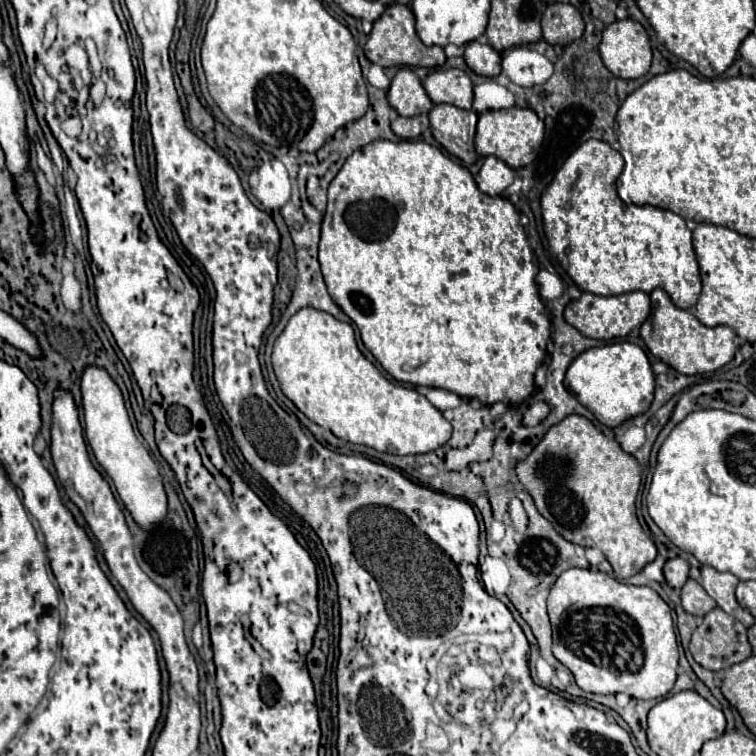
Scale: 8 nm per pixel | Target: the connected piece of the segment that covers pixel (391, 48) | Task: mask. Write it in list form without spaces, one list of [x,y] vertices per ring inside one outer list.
[[[390,4],[384,14],[374,22],[372,32],[366,42],[366,58],[378,66],[424,66],[440,68],[446,62],[444,50],[440,46],[424,46],[414,28],[414,14],[404,4]]]

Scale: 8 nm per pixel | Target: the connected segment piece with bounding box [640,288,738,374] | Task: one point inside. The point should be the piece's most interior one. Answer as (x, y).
(674, 335)

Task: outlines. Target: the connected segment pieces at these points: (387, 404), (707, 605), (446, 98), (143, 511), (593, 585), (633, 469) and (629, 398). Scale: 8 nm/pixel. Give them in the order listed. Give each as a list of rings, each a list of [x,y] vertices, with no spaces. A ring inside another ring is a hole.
[[[300,310],[300,314],[290,318],[288,326],[274,344],[272,366],[282,392],[296,404],[296,408],[318,426],[332,430],[332,434],[342,440],[364,444],[378,452],[408,456],[432,452],[444,446],[452,436],[452,424],[426,400],[426,396],[418,394],[414,388],[396,386],[386,380],[358,350],[352,326],[332,318],[330,314],[320,314],[320,310]]]
[[[690,578],[682,588],[682,608],[692,616],[702,618],[712,608],[716,608],[716,602],[706,594],[706,590],[696,580]]]
[[[448,68],[448,70],[434,70],[422,82],[426,94],[434,104],[452,104],[464,110],[472,108],[472,80],[464,70]]]
[[[86,366],[80,376],[80,390],[84,408],[84,430],[88,444],[94,452],[94,458],[112,478],[116,492],[124,502],[126,510],[132,514],[134,522],[144,530],[152,530],[166,518],[168,512],[166,492],[154,460],[134,434],[120,388],[104,368]]]
[[[568,568],[548,596],[554,656],[570,668],[576,684],[594,694],[626,692],[652,700],[666,696],[678,670],[678,644],[670,606],[648,586],[618,582],[606,572]],[[636,590],[636,622],[634,622]]]
[[[570,414],[552,426],[530,456],[516,466],[516,474],[554,530],[572,544],[598,546],[620,580],[634,576],[656,558],[656,546],[636,516],[642,468],[588,418]]]
[[[630,342],[596,346],[576,356],[566,370],[564,384],[568,392],[608,428],[620,426],[624,420],[646,412],[654,398],[654,372],[648,356],[640,346]]]

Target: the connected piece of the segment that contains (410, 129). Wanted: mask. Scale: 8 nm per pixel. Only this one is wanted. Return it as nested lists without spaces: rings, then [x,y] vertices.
[[[400,116],[392,122],[392,132],[404,140],[418,138],[424,132],[424,128],[426,128],[426,116],[410,116],[410,118]]]

